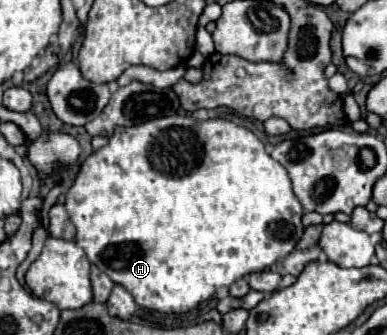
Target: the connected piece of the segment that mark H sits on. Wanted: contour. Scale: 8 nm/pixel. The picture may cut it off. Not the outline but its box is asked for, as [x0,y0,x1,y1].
[66,116,306,314]

